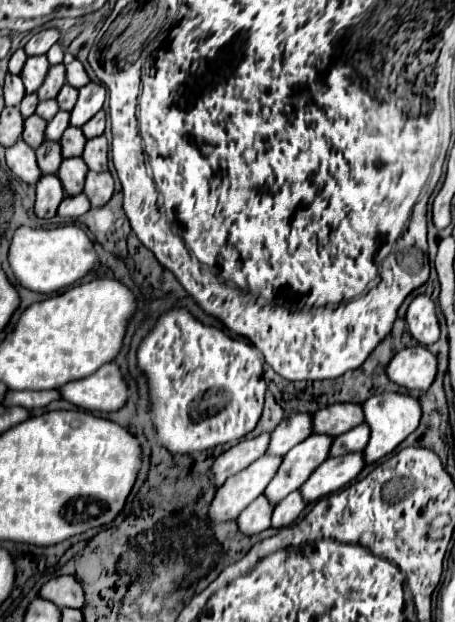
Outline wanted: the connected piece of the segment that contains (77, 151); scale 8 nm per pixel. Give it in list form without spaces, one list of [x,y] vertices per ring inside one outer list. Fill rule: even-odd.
[[[69,126],[61,138],[61,146],[63,146],[63,154],[65,158],[69,156],[81,156],[83,148],[85,148],[87,138],[83,136],[83,130],[77,126]]]

